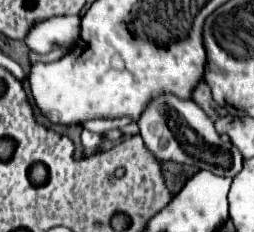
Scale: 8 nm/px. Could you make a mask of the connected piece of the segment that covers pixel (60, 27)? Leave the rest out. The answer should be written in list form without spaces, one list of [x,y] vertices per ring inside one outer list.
[[[60,16],[36,22],[28,30],[24,42],[30,50],[38,54],[48,54],[54,48],[78,40],[78,34],[80,34],[80,16]]]

